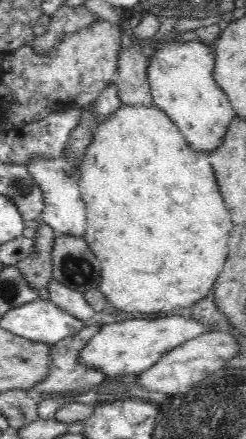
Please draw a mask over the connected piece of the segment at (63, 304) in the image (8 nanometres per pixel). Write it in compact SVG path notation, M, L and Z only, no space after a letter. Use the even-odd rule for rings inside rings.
M55 278L49 280L46 286L50 293L49 301L58 308L67 311L83 323L90 319L94 321L99 319L97 312L87 303L84 293L68 288Z

